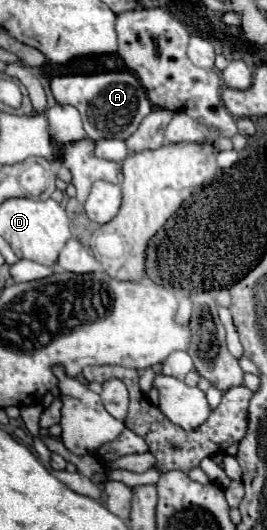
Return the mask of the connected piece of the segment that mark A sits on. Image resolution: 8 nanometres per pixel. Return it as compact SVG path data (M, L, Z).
M111 71L97 75L59 75L51 77L51 91L57 103L75 105L83 117L83 127L89 137L99 139L127 139L135 133L145 115L153 111L151 101L141 81L131 71Z

